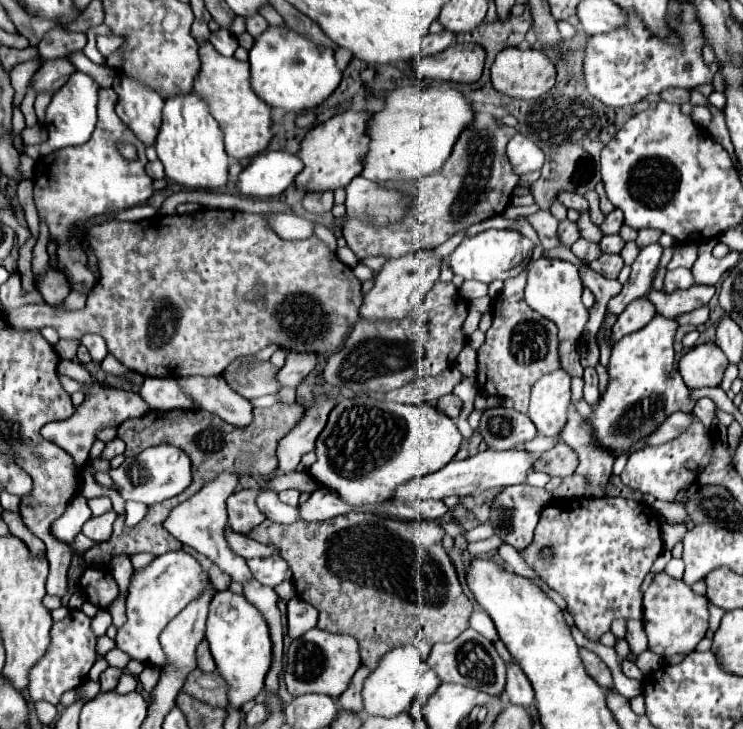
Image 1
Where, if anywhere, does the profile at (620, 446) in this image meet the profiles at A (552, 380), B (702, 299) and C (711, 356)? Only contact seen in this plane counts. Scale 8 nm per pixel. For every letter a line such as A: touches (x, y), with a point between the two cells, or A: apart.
A: apart
B: touches (664, 316)
C: touches (682, 378)

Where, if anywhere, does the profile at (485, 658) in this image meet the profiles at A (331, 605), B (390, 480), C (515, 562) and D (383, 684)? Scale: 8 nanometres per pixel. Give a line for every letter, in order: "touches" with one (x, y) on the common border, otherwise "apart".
A: touches (451, 640)
B: apart
C: apart
D: touches (434, 671)

